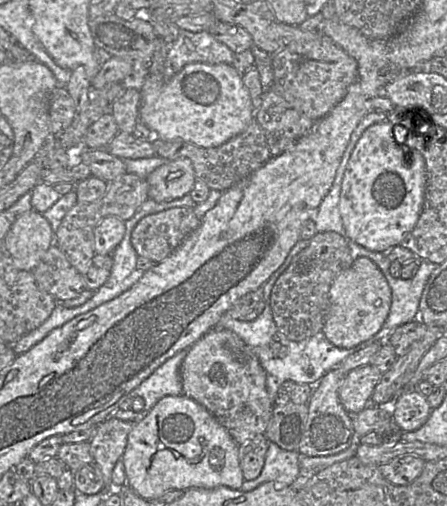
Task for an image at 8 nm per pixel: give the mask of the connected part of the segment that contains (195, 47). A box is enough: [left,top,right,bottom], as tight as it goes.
[164,29,234,80]

